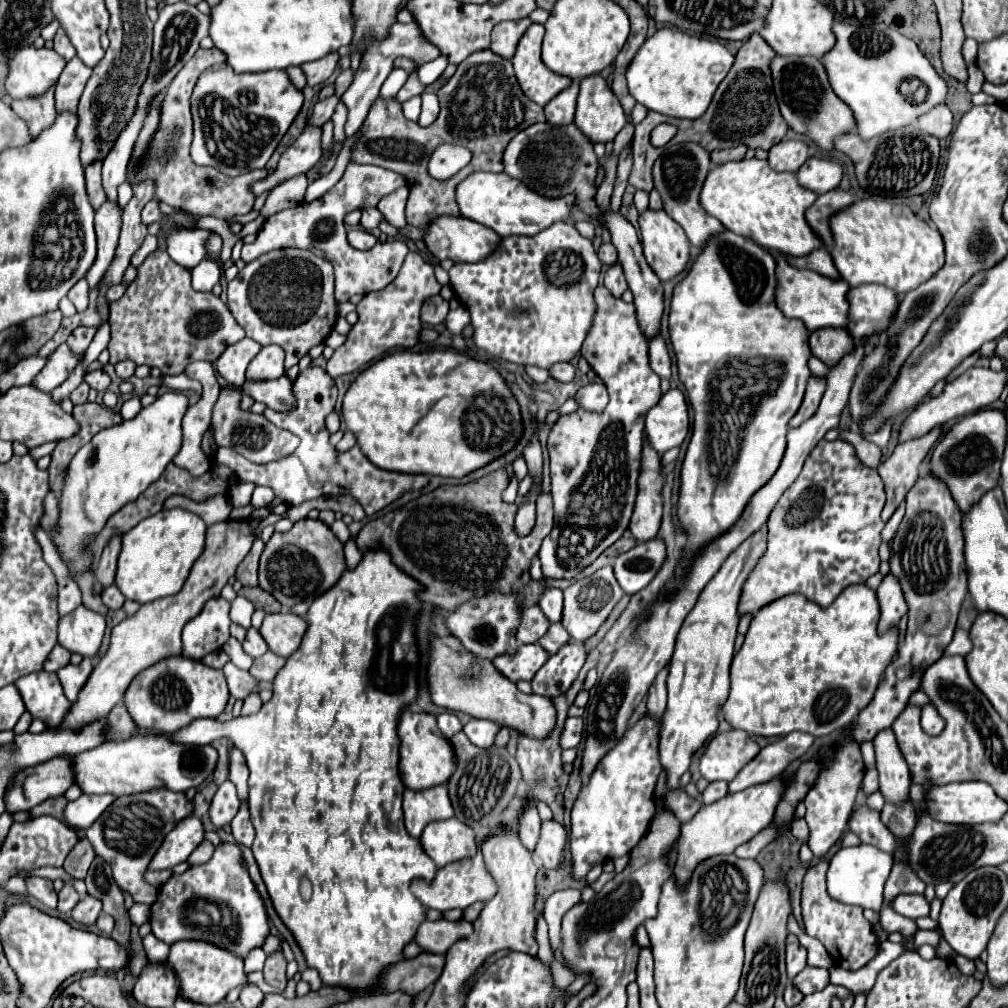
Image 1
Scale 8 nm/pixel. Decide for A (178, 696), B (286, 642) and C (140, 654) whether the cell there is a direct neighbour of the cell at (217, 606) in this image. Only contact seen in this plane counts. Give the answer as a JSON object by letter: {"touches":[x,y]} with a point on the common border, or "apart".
{"A":{"touches":[193,658]},"B":"apart","C":{"touches":[191,619]}}

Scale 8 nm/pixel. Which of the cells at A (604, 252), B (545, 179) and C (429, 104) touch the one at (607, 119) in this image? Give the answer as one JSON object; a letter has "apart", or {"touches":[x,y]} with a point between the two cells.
{"A":"apart","B":{"touches":[582,133]},"C":"apart"}

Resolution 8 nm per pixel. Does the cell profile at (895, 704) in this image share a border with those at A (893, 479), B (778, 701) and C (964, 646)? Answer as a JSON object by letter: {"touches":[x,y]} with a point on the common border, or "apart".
{"A":{"touches":[911,488]},"B":{"touches":[877,687]},"C":{"touches":[950,641]}}

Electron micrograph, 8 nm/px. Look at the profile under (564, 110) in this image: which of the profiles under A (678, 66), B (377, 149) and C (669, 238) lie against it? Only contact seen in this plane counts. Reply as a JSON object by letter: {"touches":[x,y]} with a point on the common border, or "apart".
{"A":"apart","B":{"touches":[544,113]},"C":"apart"}

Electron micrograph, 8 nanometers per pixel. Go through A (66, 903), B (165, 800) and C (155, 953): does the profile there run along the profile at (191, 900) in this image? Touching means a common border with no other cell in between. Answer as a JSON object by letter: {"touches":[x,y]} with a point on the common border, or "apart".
{"A":"apart","B":{"touches":[156,897]},"C":{"touches":[159,939]}}

